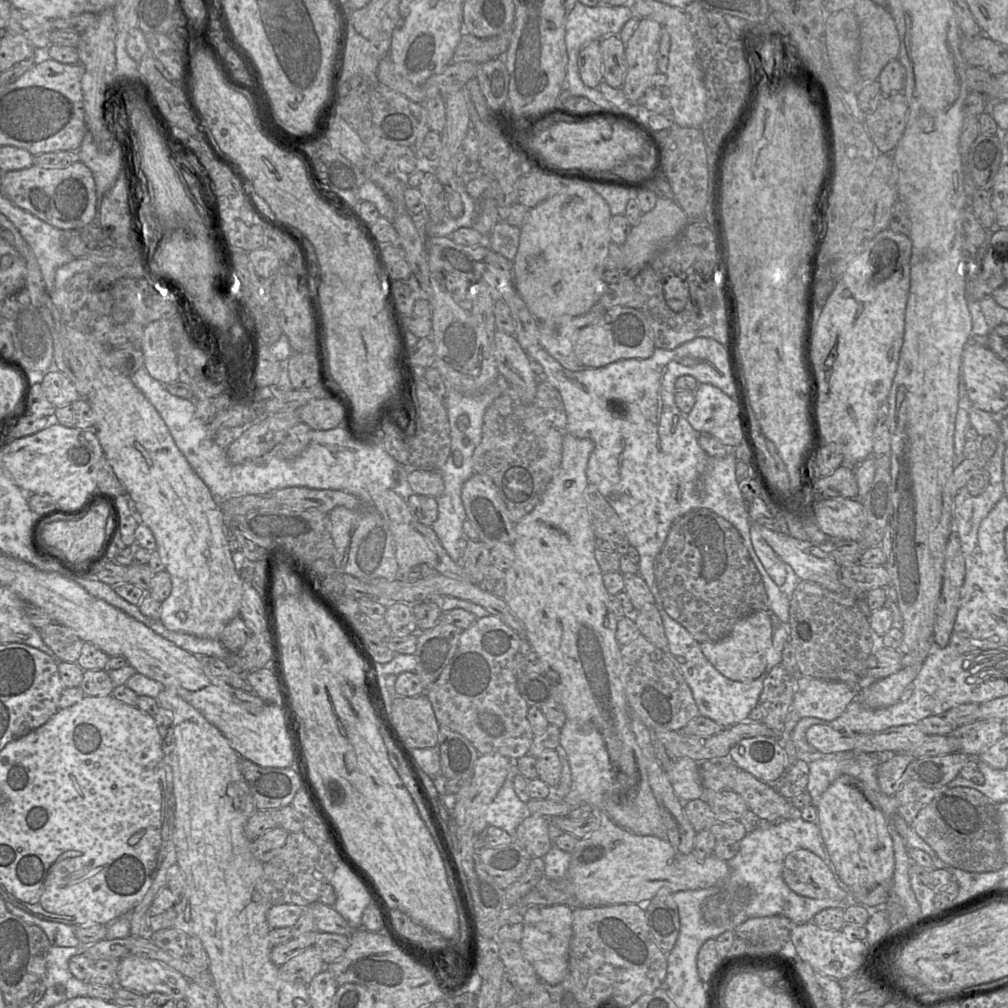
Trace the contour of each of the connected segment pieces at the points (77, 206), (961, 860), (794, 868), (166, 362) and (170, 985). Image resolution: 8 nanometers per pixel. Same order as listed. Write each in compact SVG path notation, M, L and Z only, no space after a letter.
M81 161L65 168L29 168L2 174L4 195L19 208L61 230L79 230L95 221L97 190L91 170Z
M946 786L924 806L912 828L948 865L968 872L994 872L1005 866L996 819L996 804L981 792L968 787Z
M807 849L795 850L785 858L782 876L788 887L801 896L835 901L849 899L849 893L838 883L838 874L835 876L825 861Z
M156 320L144 326L140 350L144 358L143 367L152 378L162 384L179 380L169 320Z
M141 956L119 960L117 987L124 987L146 996L153 992L169 995L175 1001L185 999L189 980L159 961Z

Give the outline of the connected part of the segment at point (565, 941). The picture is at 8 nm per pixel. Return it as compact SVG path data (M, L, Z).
M565 904L531 906L523 912L523 932L519 944L525 959L534 967L542 982L556 985L568 974L572 923L573 909Z

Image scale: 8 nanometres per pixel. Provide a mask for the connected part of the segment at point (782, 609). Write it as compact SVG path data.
M751 555L750 557L763 580L768 597L770 612L777 616L779 622L788 623L792 594L802 580L795 574L793 569L791 569L791 566L787 565L786 582L784 585L778 586L764 569L760 569L758 567Z

